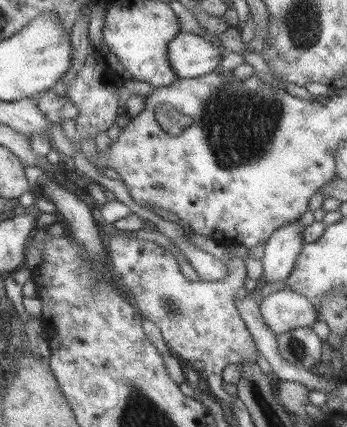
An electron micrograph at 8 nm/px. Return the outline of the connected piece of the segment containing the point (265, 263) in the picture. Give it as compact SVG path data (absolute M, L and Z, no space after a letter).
M298 220L280 227L265 244L265 256L262 258L263 276L258 280L259 285L267 283L277 283L277 281L286 280L293 271L294 263L300 256L301 249L305 247L303 231L306 226L301 226Z

